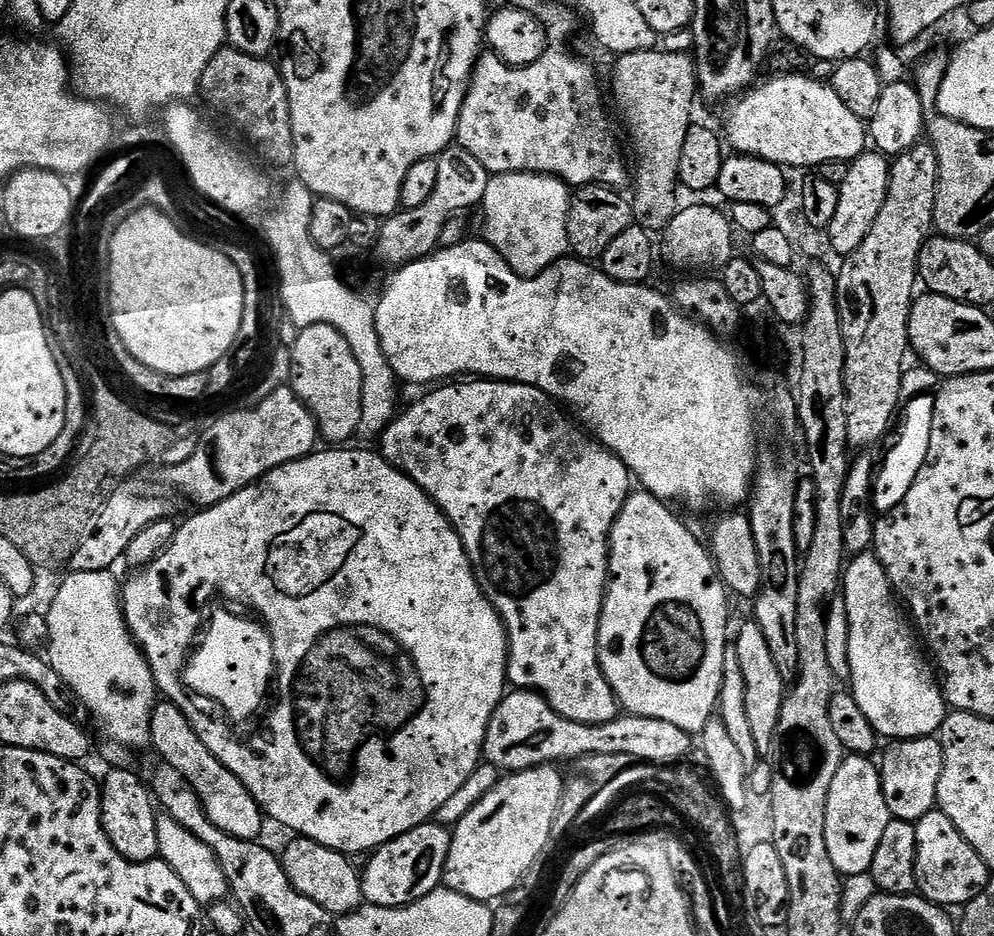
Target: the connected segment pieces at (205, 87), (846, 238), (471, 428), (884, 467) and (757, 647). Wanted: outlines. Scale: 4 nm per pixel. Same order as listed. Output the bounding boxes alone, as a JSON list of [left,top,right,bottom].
[[199,46,296,165],[826,150,891,258],[378,378,634,724],[873,393,935,520],[734,622,786,753]]

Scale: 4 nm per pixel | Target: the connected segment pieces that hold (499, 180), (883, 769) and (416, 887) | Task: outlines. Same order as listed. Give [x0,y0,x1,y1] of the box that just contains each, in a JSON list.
[[482,172,570,278],[878,736,944,820],[360,822,451,908]]

